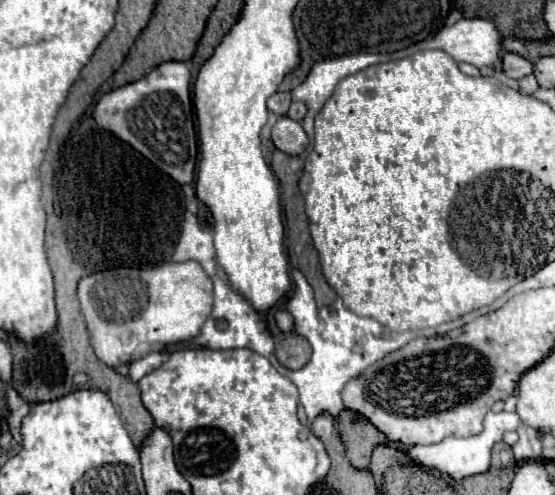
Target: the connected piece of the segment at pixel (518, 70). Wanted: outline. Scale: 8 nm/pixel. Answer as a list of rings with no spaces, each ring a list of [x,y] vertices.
[[[505,53],[503,55],[503,71],[505,71],[507,77],[521,79],[521,77],[525,77],[525,75],[529,75],[533,71],[533,65],[525,57],[521,57],[517,53]]]

